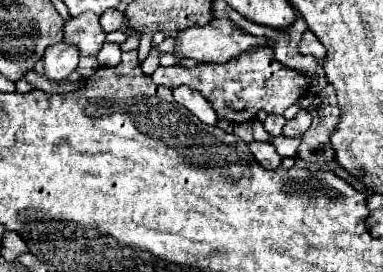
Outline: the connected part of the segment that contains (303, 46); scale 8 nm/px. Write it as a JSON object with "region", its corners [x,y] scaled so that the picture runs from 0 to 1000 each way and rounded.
{"region":[[[799,114],[794,129],[789,129],[789,151],[783,151],[783,195],[799,195],[799,202],[820,202],[836,232],[841,232],[841,217],[846,217],[846,202],[851,202],[851,188],[846,188],[846,165],[820,136],[820,121],[815,114]]]}

